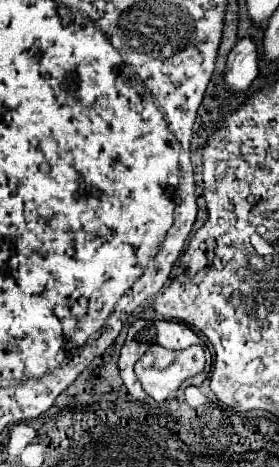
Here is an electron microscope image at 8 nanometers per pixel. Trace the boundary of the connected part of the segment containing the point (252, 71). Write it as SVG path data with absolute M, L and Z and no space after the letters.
M243 38L231 50L225 68L225 90L231 94L243 94L257 78L259 72L259 58L255 42Z

